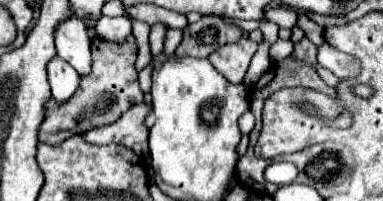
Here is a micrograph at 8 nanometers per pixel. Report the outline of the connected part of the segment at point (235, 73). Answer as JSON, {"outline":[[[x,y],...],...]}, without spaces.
{"outline":[[[240,39],[238,43],[216,49],[208,59],[214,65],[214,69],[218,69],[230,83],[240,85],[246,77],[246,71],[250,67],[250,61],[252,61],[256,49],[258,49],[258,45],[254,41]]]}

